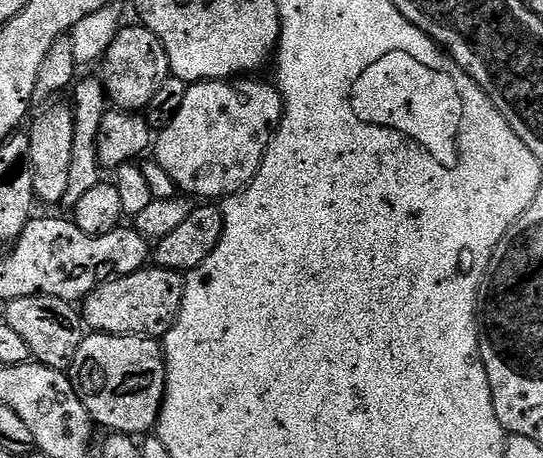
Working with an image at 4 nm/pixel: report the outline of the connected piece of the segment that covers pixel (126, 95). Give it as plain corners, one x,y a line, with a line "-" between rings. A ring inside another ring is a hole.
141,24
123,25
118,35
112,40
106,57
100,63
101,81
106,88
106,97
117,109
145,111
146,106
160,92
160,84
171,77
168,52
164,52
164,44
156,35

